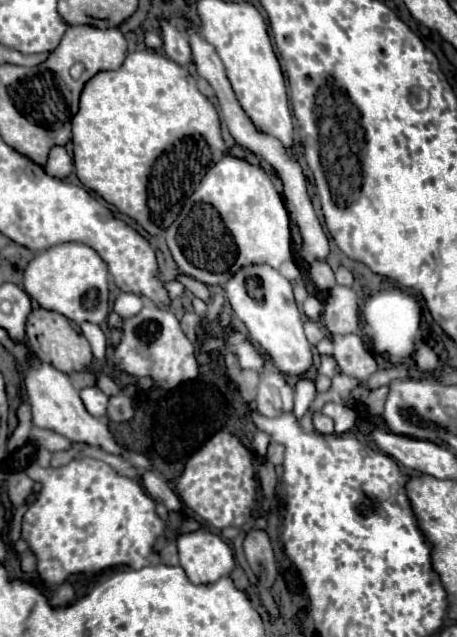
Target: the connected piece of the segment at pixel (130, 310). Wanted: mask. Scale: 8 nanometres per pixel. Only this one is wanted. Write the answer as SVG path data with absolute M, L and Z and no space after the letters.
M120 293L114 302L114 311L122 315L124 319L134 317L142 307L144 307L144 299L138 295L130 295L130 293Z

